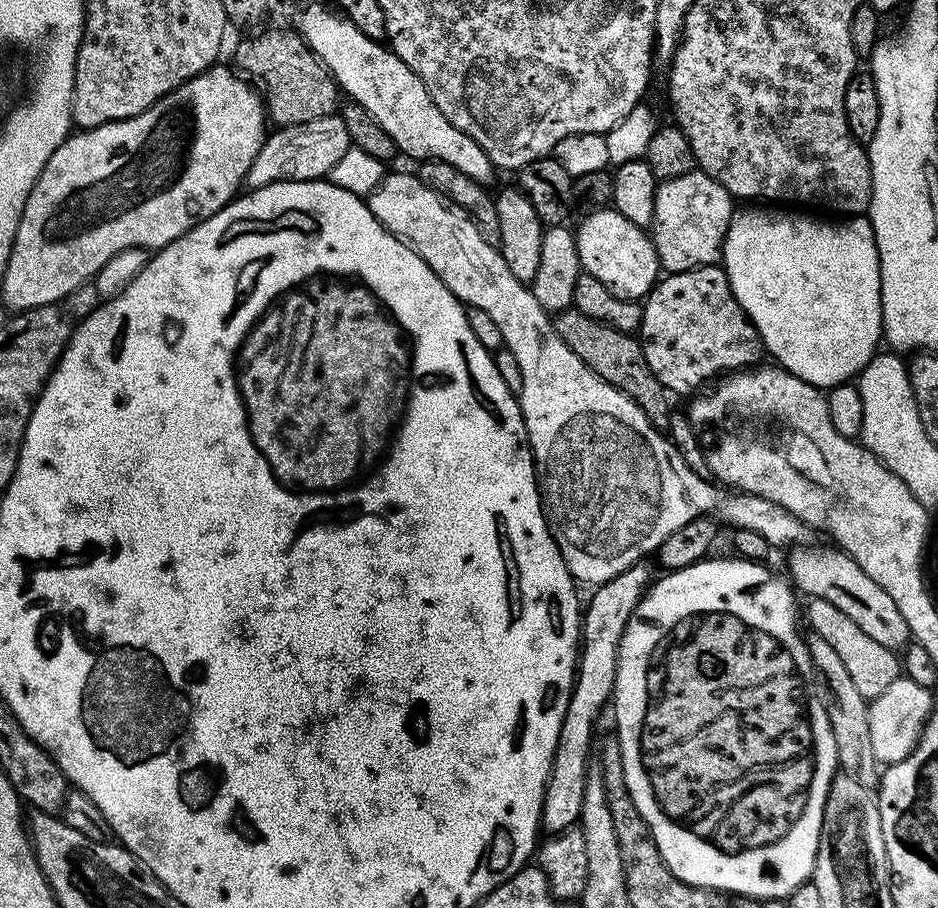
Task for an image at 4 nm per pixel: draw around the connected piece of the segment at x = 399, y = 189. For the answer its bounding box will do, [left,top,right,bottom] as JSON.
[366,171,806,585]

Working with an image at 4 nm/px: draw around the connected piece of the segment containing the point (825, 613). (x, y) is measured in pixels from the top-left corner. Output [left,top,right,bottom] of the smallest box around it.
[807,599,902,702]

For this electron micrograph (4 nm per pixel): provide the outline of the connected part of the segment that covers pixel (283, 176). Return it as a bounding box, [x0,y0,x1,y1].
[246,114,350,189]

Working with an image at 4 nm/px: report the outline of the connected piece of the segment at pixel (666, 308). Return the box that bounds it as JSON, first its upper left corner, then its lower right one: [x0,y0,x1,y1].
[638,263,765,393]

